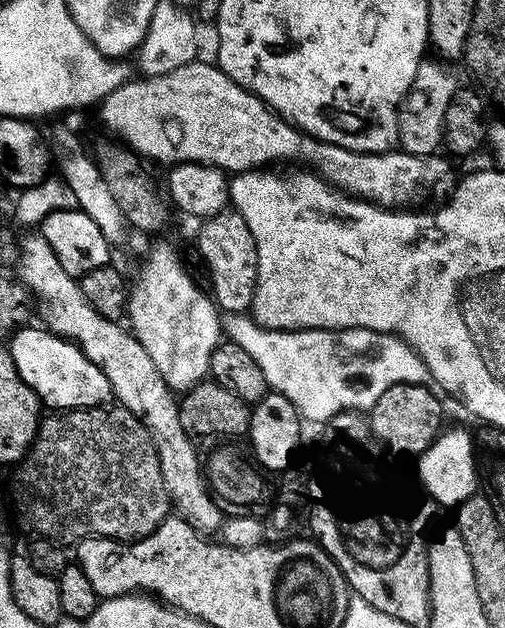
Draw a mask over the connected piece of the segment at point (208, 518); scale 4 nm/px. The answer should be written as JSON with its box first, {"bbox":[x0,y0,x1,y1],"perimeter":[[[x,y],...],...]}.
{"bbox":[18,232,224,531],"perimeter":[[[34,232],[31,238],[23,240],[18,274],[22,285],[36,299],[37,313],[39,310],[46,321],[43,322],[45,329],[80,347],[84,356],[88,356],[88,360],[92,360],[92,364],[99,366],[104,376],[108,376],[110,393],[117,405],[132,412],[132,416],[146,425],[150,439],[158,450],[160,472],[170,493],[173,509],[195,530],[217,531],[224,521],[223,507],[210,495],[208,478],[200,458],[198,462],[195,439],[186,431],[184,424],[180,424],[179,399],[175,391],[167,386],[164,376],[156,372],[156,364],[152,364],[152,356],[148,356],[144,344],[140,344],[136,335],[122,322],[113,322],[108,320],[108,316],[100,316],[100,312],[88,304],[84,292],[78,287],[78,279],[60,268],[56,252],[52,252],[48,240],[44,240],[41,233]]]}

